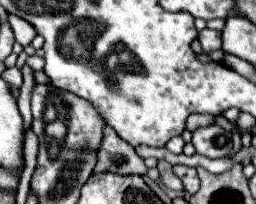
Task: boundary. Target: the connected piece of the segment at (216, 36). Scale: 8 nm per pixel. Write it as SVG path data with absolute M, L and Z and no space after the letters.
M201 30L199 32L199 42L203 46L205 52L211 52L211 50L221 50L221 32L215 32L215 30Z

